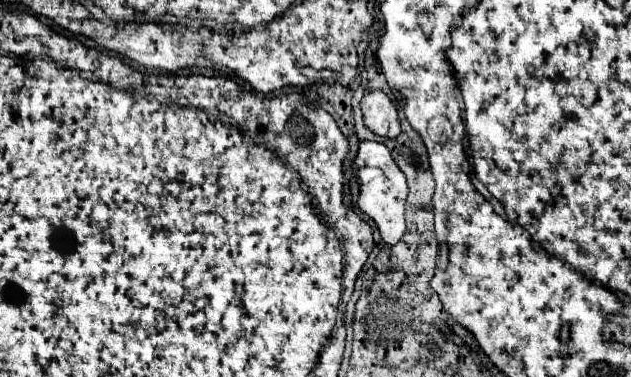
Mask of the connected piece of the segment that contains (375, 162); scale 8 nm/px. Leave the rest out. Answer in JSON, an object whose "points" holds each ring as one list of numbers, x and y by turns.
{"points":[[361,142,359,152,355,156,355,166,359,168,359,208,369,218,373,218,385,244,397,244,405,234,405,174,397,168,397,164,391,158,391,152,381,142]]}

